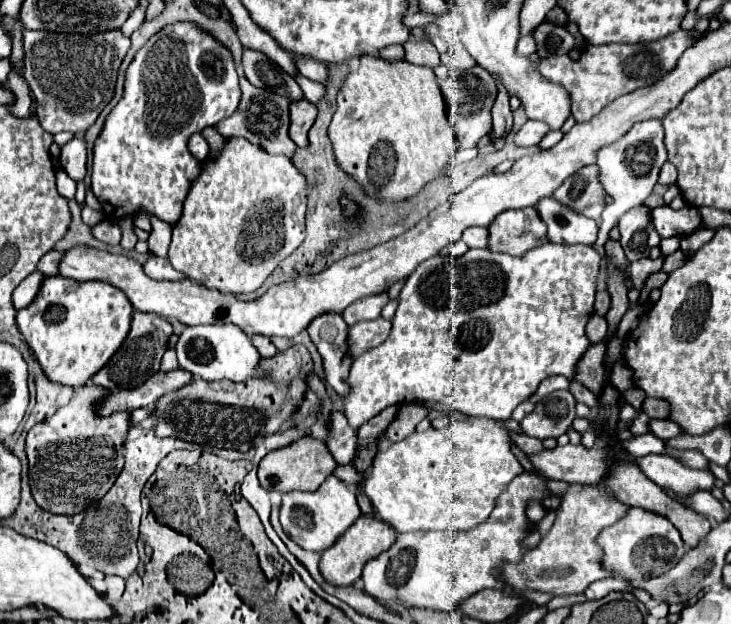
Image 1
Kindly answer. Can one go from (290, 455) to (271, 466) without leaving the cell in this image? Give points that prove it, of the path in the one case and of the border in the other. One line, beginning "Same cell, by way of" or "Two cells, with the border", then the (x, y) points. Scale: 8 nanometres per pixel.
Same cell, by way of (280, 464)

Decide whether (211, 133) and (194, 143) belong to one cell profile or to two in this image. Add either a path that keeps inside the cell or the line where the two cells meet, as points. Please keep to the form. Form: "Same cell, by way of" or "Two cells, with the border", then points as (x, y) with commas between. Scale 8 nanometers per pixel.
Two cells, with the border (201, 133), (205, 137), (205, 140), (209, 143), (210, 146), (208, 159)

